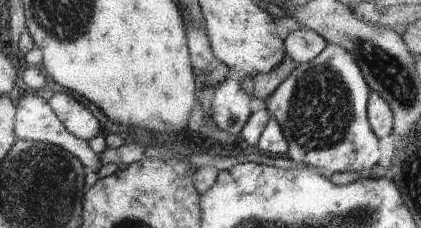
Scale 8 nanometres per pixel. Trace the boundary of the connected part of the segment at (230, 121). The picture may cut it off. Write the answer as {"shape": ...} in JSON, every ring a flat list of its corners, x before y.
{"shape":[[227,79,217,86,213,96,213,116,215,123,226,132,239,139,248,119,252,116,249,94,233,79]]}

